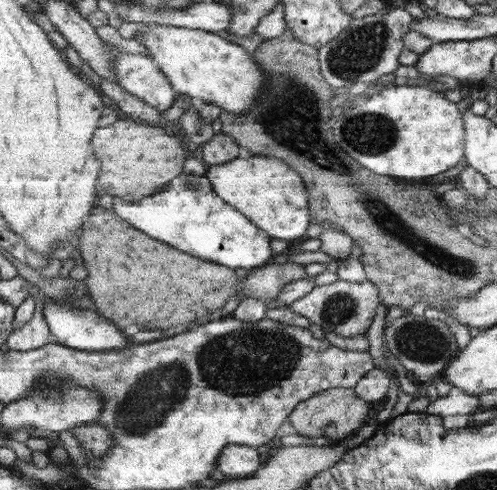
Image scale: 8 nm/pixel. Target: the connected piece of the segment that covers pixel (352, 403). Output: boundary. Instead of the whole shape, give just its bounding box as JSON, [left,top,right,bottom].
[288,389,371,441]

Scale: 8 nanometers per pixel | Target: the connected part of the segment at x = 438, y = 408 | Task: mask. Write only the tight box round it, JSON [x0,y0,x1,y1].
[426,387,481,418]

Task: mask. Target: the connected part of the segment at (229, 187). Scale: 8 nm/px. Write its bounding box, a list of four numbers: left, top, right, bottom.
[205,153,314,241]

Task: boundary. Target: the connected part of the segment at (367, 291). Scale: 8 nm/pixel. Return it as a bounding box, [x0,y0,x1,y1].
[290,279,381,338]

